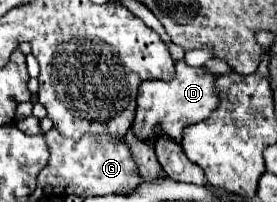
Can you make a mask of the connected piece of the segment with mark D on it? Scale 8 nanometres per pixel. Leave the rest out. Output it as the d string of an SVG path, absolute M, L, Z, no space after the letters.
M184 60L176 62L176 78L170 82L146 80L140 84L138 110L134 118L134 132L138 138L154 140L154 130L166 132L170 138L180 142L182 130L190 124L204 120L212 110L218 108L220 96L216 94L216 74L210 74L204 66L188 66Z

